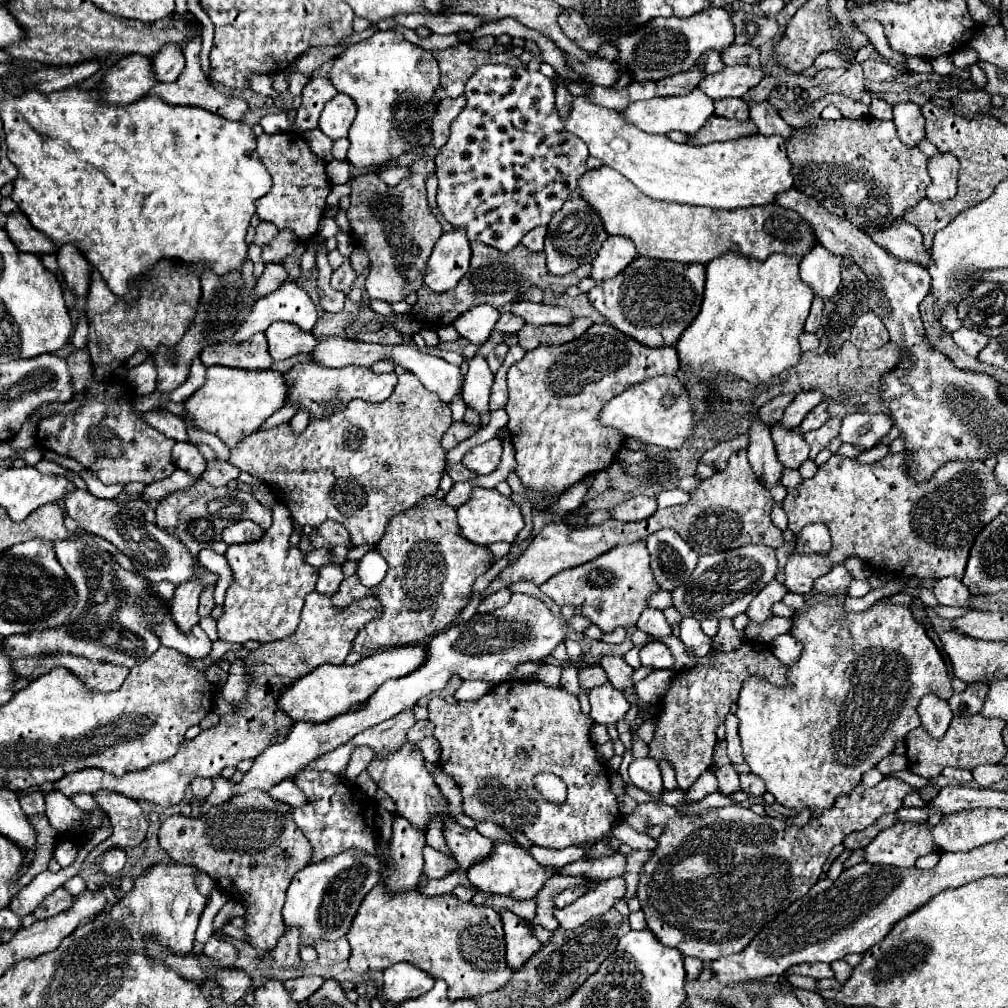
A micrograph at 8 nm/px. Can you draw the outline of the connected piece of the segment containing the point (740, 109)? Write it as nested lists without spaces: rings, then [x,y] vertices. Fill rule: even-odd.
[[[724,99],[724,101],[714,101],[714,115],[718,117],[728,117],[728,119],[738,119],[738,121],[748,121],[748,107],[740,99]]]

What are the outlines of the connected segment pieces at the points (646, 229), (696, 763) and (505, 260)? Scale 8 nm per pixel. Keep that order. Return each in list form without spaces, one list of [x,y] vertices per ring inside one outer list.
[[[600,167],[594,171],[584,173],[584,177],[578,181],[580,197],[584,197],[602,217],[604,227],[610,235],[622,235],[634,241],[638,253],[648,259],[668,259],[678,263],[710,263],[716,257],[722,257],[726,253],[738,253],[748,259],[766,261],[772,253],[784,253],[784,255],[798,255],[804,257],[818,241],[812,231],[812,227],[792,209],[780,209],[780,205],[764,205],[764,207],[744,207],[734,211],[722,211],[722,209],[710,209],[710,207],[692,207],[682,203],[668,203],[668,201],[656,201],[644,193],[640,193],[634,183],[624,179],[618,171],[612,167]]]
[[[746,641],[740,649],[730,653],[714,653],[716,665],[694,665],[692,669],[678,671],[670,683],[670,689],[658,703],[656,731],[648,745],[648,755],[654,761],[668,761],[674,767],[678,787],[690,789],[694,781],[712,765],[712,751],[716,745],[716,729],[724,723],[730,705],[738,701],[744,681],[752,675],[764,677],[772,685],[786,683],[786,667],[774,657],[772,649],[758,641]]]
[[[480,241],[472,243],[470,247],[472,247],[472,265],[468,269],[468,273],[460,279],[456,289],[446,291],[446,293],[432,293],[426,287],[418,289],[418,303],[414,305],[414,311],[410,313],[410,317],[420,321],[420,325],[444,327],[448,323],[454,323],[454,319],[458,315],[462,315],[464,311],[468,311],[470,307],[476,307],[482,303],[488,303],[492,307],[502,307],[504,303],[516,301],[532,285],[536,285],[542,291],[562,295],[562,293],[566,293],[566,289],[570,285],[578,285],[592,271],[590,265],[582,265],[582,269],[578,269],[576,273],[558,277],[546,269],[544,253],[532,253],[530,249],[524,249],[524,245],[518,245],[516,249],[512,249],[508,253],[500,253],[498,249],[492,249],[490,245],[484,245]]]

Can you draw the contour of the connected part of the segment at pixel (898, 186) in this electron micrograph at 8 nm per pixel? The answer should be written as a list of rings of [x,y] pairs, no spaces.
[[[818,119],[808,131],[796,129],[796,137],[786,141],[788,161],[792,163],[794,187],[804,195],[816,199],[830,213],[854,223],[858,229],[884,229],[912,207],[916,207],[924,199],[924,189],[928,187],[928,157],[918,149],[908,149],[896,133],[896,125],[892,121],[878,119],[838,119],[824,121]]]

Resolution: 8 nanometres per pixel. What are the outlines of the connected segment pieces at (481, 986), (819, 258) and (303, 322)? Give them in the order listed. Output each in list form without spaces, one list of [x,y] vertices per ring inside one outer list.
[[[378,883],[376,889],[364,897],[356,919],[348,931],[348,941],[352,955],[348,959],[350,969],[358,975],[368,971],[384,971],[396,963],[412,963],[418,969],[426,971],[432,979],[444,979],[448,985],[448,997],[452,1001],[464,997],[478,997],[492,991],[506,987],[512,979],[512,971],[506,965],[506,941],[500,915],[484,905],[472,905],[460,901],[456,895],[436,895],[426,897],[420,891],[406,891],[406,893],[386,893],[384,885]]]
[[[816,245],[816,249],[800,261],[800,279],[812,289],[814,297],[828,301],[840,285],[840,265],[840,257],[832,257],[822,245]]]
[[[286,281],[280,289],[276,289],[276,291],[272,291],[270,295],[258,299],[258,301],[254,303],[252,311],[248,313],[246,321],[240,323],[236,335],[234,335],[232,339],[228,339],[226,343],[230,343],[230,345],[244,343],[244,341],[248,341],[252,335],[256,335],[256,333],[260,333],[260,331],[266,331],[266,329],[268,329],[272,323],[276,323],[276,321],[294,323],[294,325],[298,325],[298,327],[304,329],[304,331],[312,331],[314,325],[316,325],[316,321],[318,321],[318,313],[316,313],[316,307],[314,307],[312,299],[310,299],[308,293],[306,293],[300,285],[296,285],[294,281]]]

